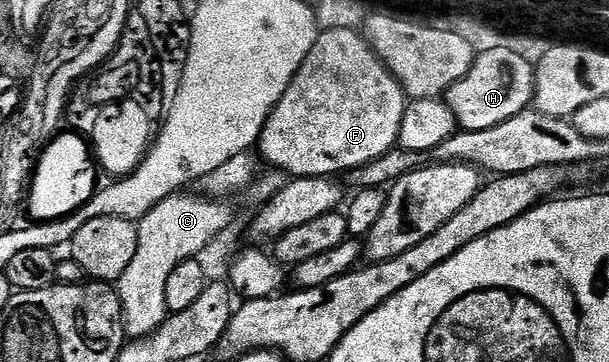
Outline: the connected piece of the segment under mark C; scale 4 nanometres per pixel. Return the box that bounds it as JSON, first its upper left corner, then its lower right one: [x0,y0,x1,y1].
[117,193,235,340]

